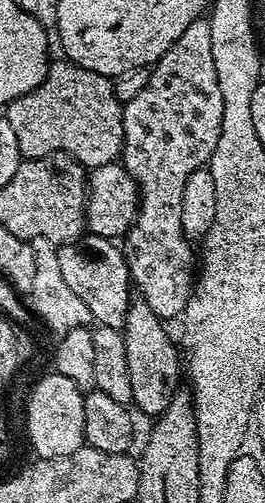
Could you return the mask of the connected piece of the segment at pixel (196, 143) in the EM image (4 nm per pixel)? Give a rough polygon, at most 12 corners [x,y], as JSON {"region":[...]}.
{"region":[[207,17],[123,103],[140,189],[135,293],[179,319],[194,285],[182,191],[222,128]]}

